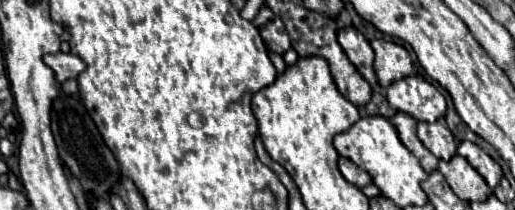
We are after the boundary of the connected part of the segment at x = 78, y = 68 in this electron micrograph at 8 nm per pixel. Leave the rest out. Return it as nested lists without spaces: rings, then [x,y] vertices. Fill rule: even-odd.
[[[54,53],[54,55],[44,55],[42,59],[54,71],[58,83],[74,79],[86,69],[86,63],[72,53]]]

